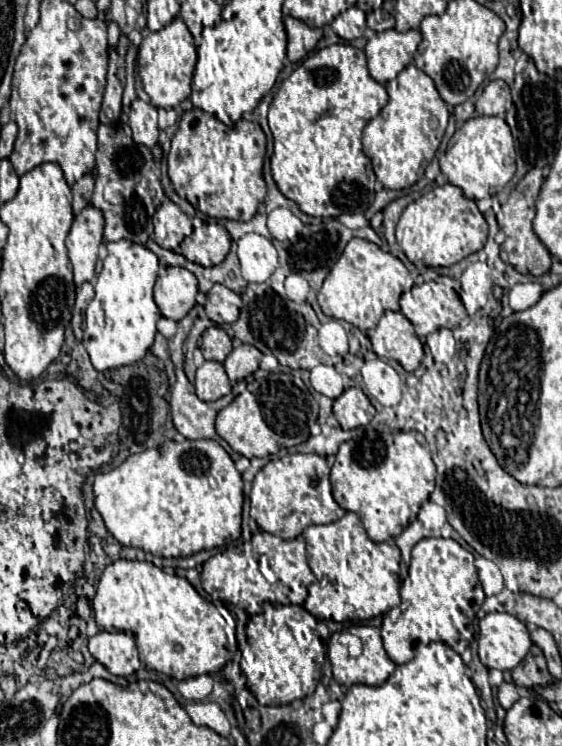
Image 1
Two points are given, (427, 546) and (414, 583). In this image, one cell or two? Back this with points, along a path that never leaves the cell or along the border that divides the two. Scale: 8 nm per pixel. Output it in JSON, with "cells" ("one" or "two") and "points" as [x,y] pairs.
{"cells":"one","points":[[427,556],[413,568]]}

